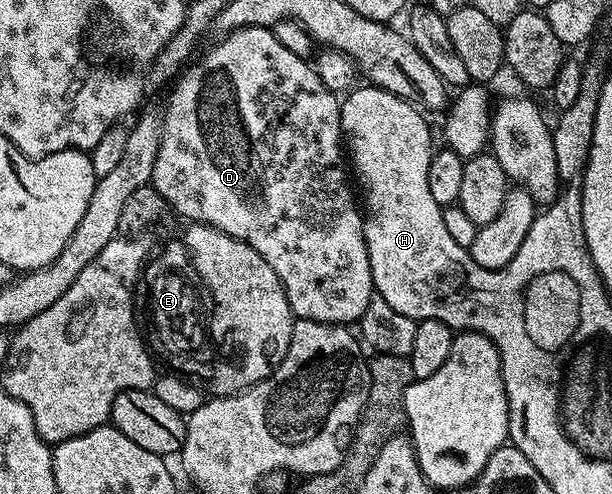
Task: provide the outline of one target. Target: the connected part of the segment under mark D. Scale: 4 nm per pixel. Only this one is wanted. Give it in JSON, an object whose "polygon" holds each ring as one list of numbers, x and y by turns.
{"polygon":[[238,28,235,32,226,33,220,40,223,41,213,45,203,57,200,55,174,81,170,89,172,92,167,100,167,113,164,111,161,116,163,136,159,140,157,162,153,162,150,185,157,190,157,194,161,194,161,198,165,198,172,213,175,211,177,215,184,216,184,221,208,224,253,246,253,250,257,250,257,254,261,254,261,258,265,258,265,262,273,266,273,274,277,274,289,298,291,311,298,319,322,324,354,325,354,320,355,323,362,321,369,302,376,295,376,290,373,265,369,262,371,252,365,246,363,233,365,216,356,193,355,196,351,193,352,181,349,179,349,168,345,163,345,141,339,125,340,97,324,86,314,67,304,57,293,54,293,50,288,50,286,46,281,46,281,42,270,28]]}

